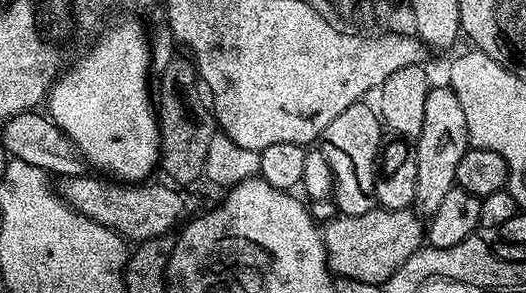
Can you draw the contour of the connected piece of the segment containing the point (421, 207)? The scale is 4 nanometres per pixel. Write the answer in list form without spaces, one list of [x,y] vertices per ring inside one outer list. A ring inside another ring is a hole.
[[[441,84],[433,85],[426,96],[426,120],[422,120],[422,132],[414,142],[416,155],[416,167],[418,168],[418,180],[414,188],[414,209],[421,216],[431,216],[438,212],[446,192],[450,192],[456,185],[456,173],[462,156],[470,149],[468,141],[468,129],[466,128],[466,112],[462,112],[462,104],[451,86]]]

